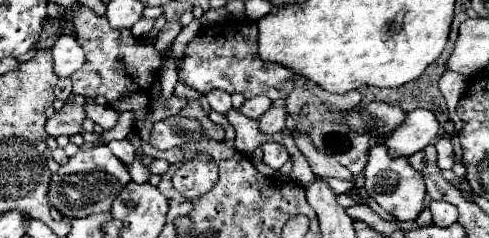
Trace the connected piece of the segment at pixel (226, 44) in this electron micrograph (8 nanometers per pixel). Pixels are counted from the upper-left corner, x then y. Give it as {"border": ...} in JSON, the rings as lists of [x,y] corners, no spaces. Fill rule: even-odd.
{"border":[[[221,22],[203,28],[189,44],[179,60],[179,80],[197,90],[199,94],[209,92],[211,88],[225,90],[229,94],[241,92],[245,98],[255,98],[259,94],[279,100],[287,98],[295,86],[295,74],[279,64],[267,64],[257,54],[257,28],[255,22]]]}

